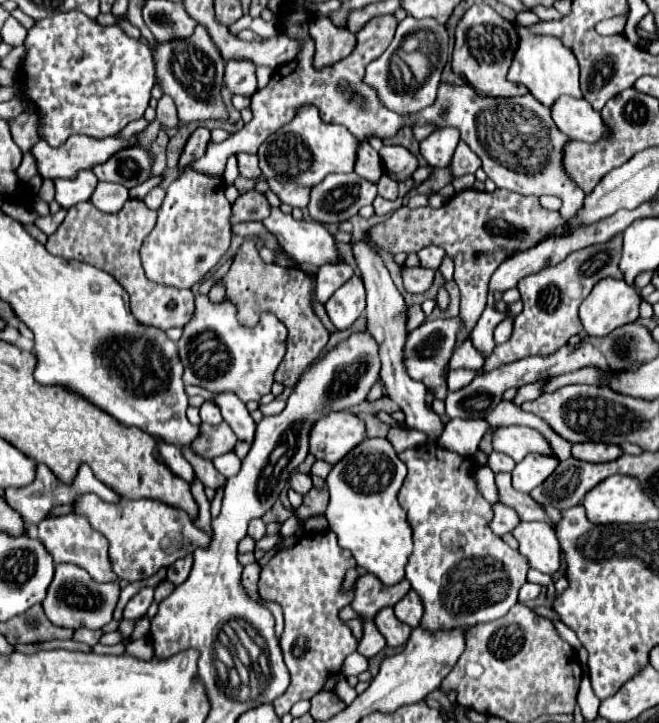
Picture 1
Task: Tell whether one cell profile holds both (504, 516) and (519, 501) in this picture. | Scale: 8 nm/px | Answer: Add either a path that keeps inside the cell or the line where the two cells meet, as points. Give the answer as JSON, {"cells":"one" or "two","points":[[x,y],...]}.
{"cells":"two","points":[[500,503],[506,504],[507,506],[513,508],[513,510],[517,512],[517,514],[520,516],[520,519],[522,521]]}

